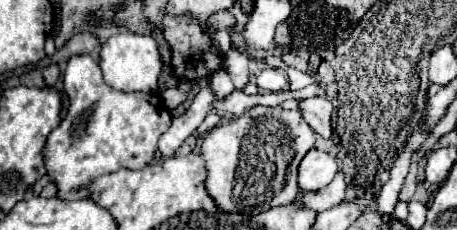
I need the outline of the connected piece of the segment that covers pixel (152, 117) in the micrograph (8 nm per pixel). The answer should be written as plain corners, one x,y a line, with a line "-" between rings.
89,54
73,56
67,62
63,86
65,96
69,98
67,116
47,136
41,150
47,176
55,182
61,200
89,198
89,184
95,178
121,168
141,170
153,160
157,140
171,124
171,114
159,104
159,100
155,106
151,94
125,94
107,86
101,76
99,60

